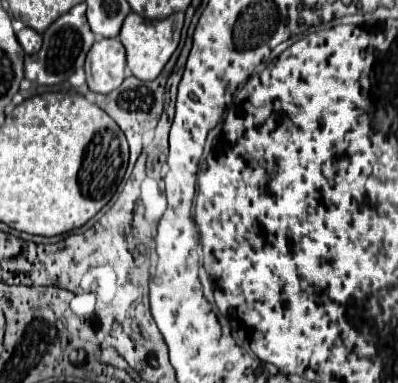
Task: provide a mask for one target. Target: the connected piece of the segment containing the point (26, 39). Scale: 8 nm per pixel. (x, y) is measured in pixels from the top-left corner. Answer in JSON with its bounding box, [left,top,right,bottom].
[16,28,42,54]

